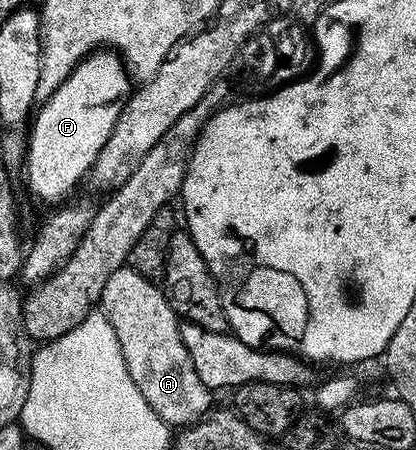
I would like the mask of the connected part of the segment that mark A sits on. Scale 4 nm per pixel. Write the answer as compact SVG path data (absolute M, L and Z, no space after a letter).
M124 267L109 275L109 283L105 283L101 311L113 323L113 331L117 331L117 343L121 343L121 355L125 355L125 367L137 383L137 391L145 395L145 403L153 407L153 411L169 427L186 427L194 425L199 418L207 416L213 408L212 390L201 383L201 375L193 367L193 359L189 359L189 351L185 351L185 343L181 343L180 318L169 307L167 297L156 282L143 278L137 271Z

